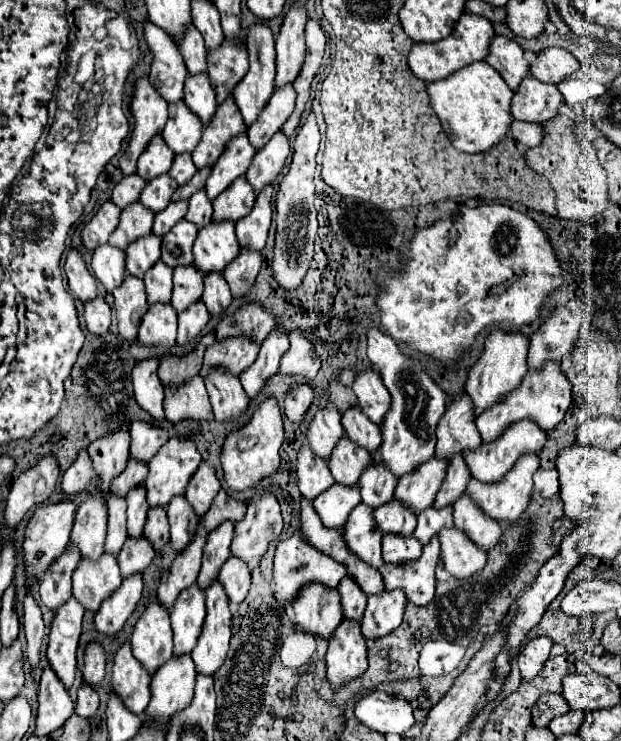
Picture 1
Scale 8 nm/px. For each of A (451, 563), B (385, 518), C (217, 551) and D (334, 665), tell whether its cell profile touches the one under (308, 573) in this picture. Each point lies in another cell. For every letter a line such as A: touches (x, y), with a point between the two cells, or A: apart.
A: apart
B: apart
C: apart
D: apart

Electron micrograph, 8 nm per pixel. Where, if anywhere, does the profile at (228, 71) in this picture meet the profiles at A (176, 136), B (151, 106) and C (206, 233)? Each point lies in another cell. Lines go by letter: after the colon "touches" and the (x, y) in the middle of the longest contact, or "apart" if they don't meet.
A: apart
B: apart
C: apart

